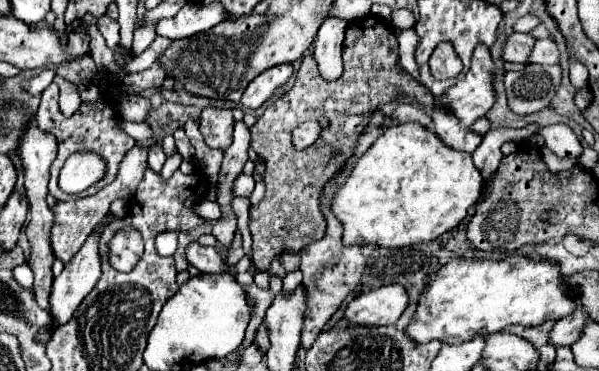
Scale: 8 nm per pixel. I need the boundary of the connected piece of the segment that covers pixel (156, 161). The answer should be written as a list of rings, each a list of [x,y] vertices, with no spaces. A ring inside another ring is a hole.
[[[156,142],[156,144],[150,148],[150,154],[148,154],[148,166],[154,168],[154,172],[160,172],[164,160],[166,160],[166,154],[162,152],[162,144]]]

